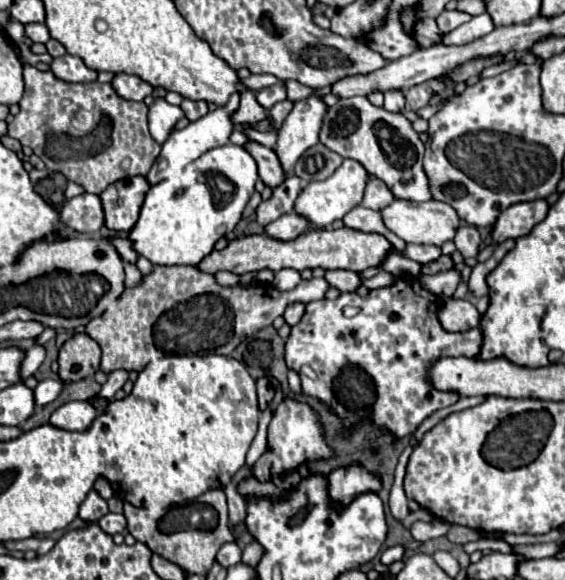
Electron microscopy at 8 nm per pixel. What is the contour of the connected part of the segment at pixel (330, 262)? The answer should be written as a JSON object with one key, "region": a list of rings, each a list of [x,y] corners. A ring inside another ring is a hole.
{"region":[[[339,228],[339,230],[307,230],[295,240],[283,242],[271,236],[243,236],[237,240],[231,240],[225,250],[213,250],[211,256],[203,258],[201,268],[203,272],[219,272],[219,270],[229,270],[235,274],[247,274],[247,272],[259,272],[263,268],[269,268],[273,272],[279,272],[281,268],[293,268],[297,272],[305,268],[323,268],[323,270],[353,270],[353,272],[363,272],[367,268],[381,266],[387,256],[391,254],[393,244],[381,236],[381,234],[367,234],[359,232],[353,228]]]}

